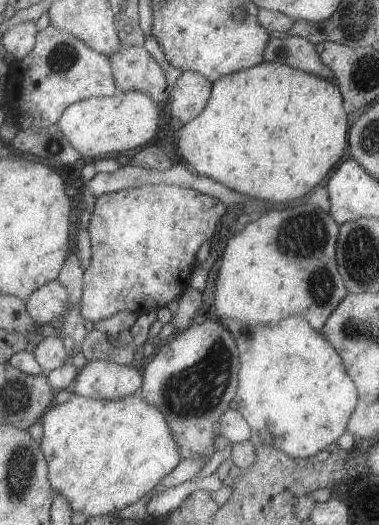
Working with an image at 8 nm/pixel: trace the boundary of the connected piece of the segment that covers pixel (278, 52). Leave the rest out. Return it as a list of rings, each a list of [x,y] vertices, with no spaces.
[[[273,36],[265,48],[268,63],[287,64],[337,84],[335,74],[321,61],[317,48],[301,36]]]

